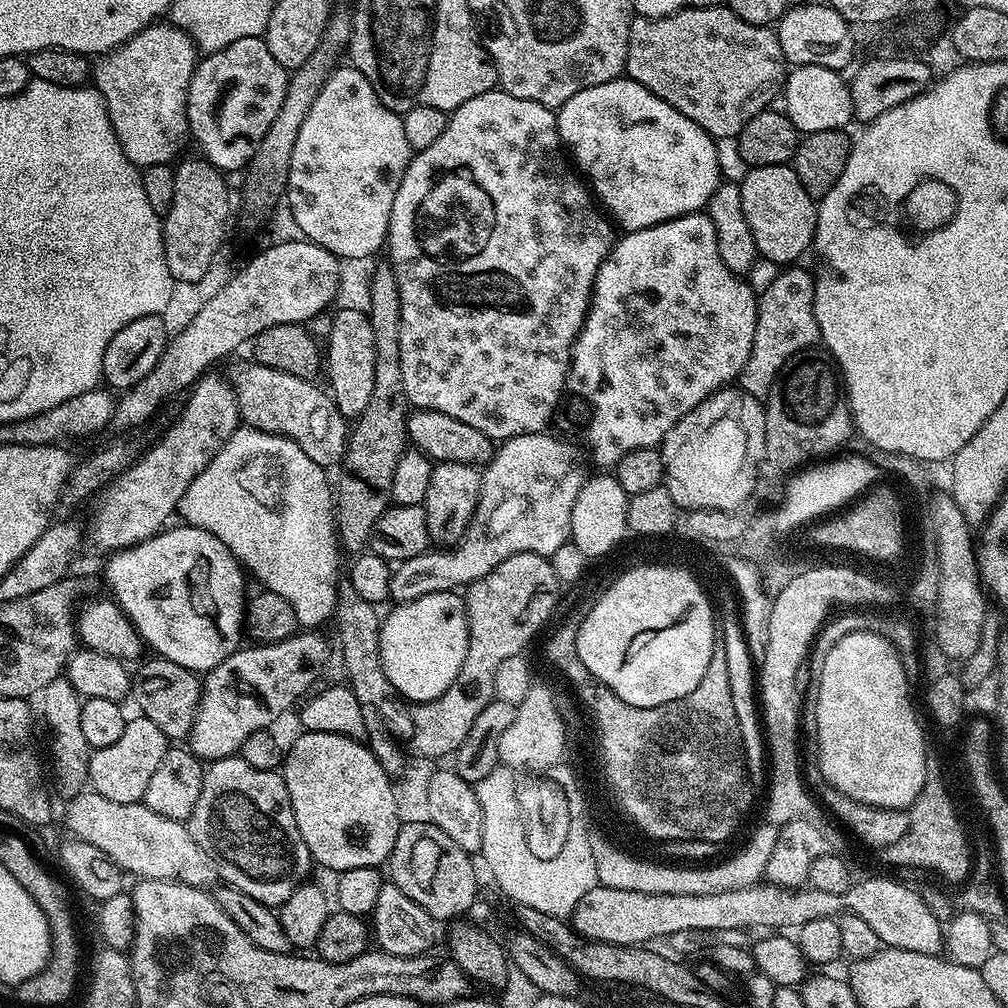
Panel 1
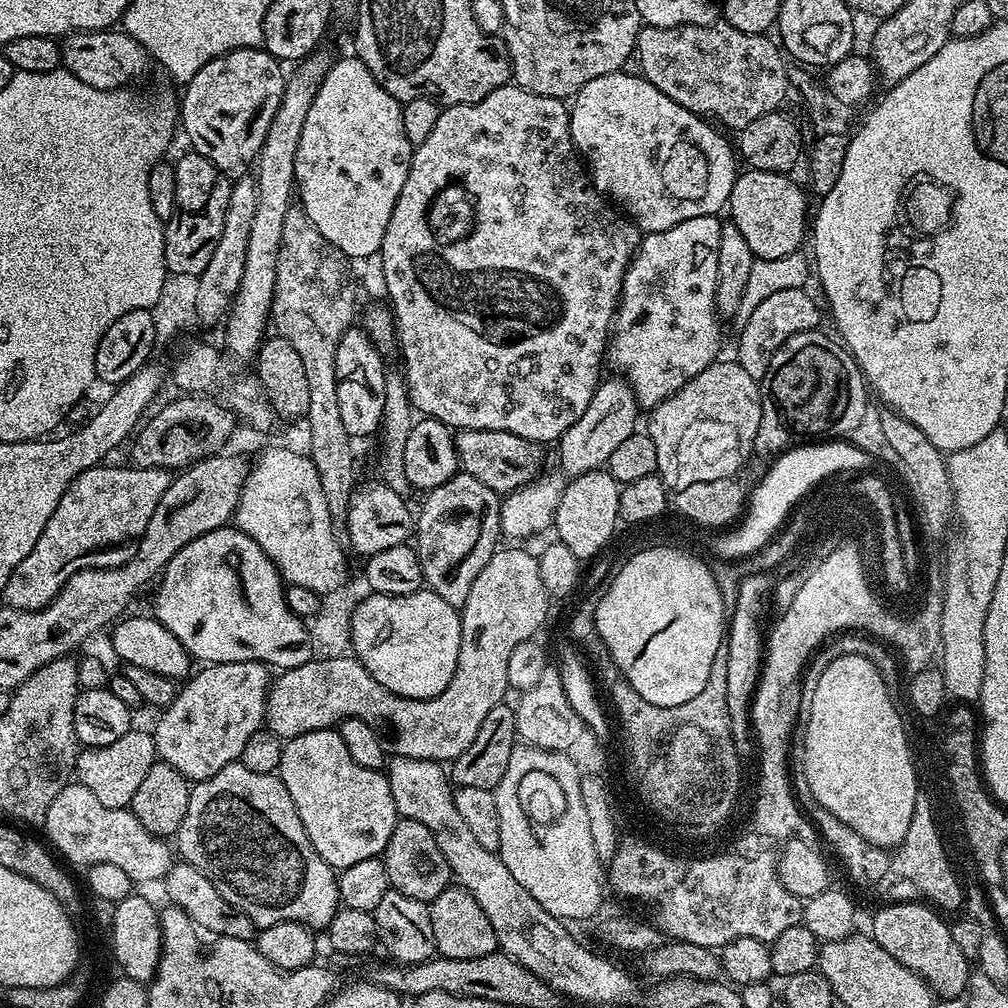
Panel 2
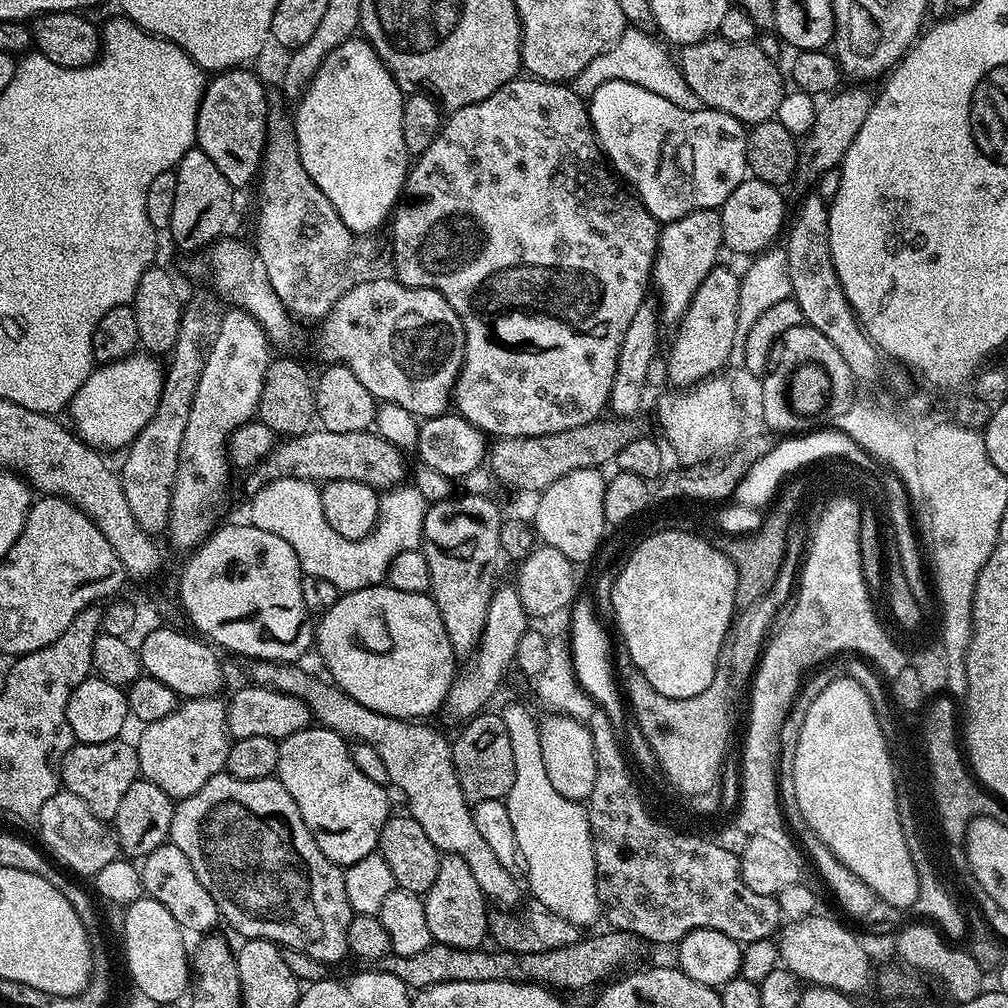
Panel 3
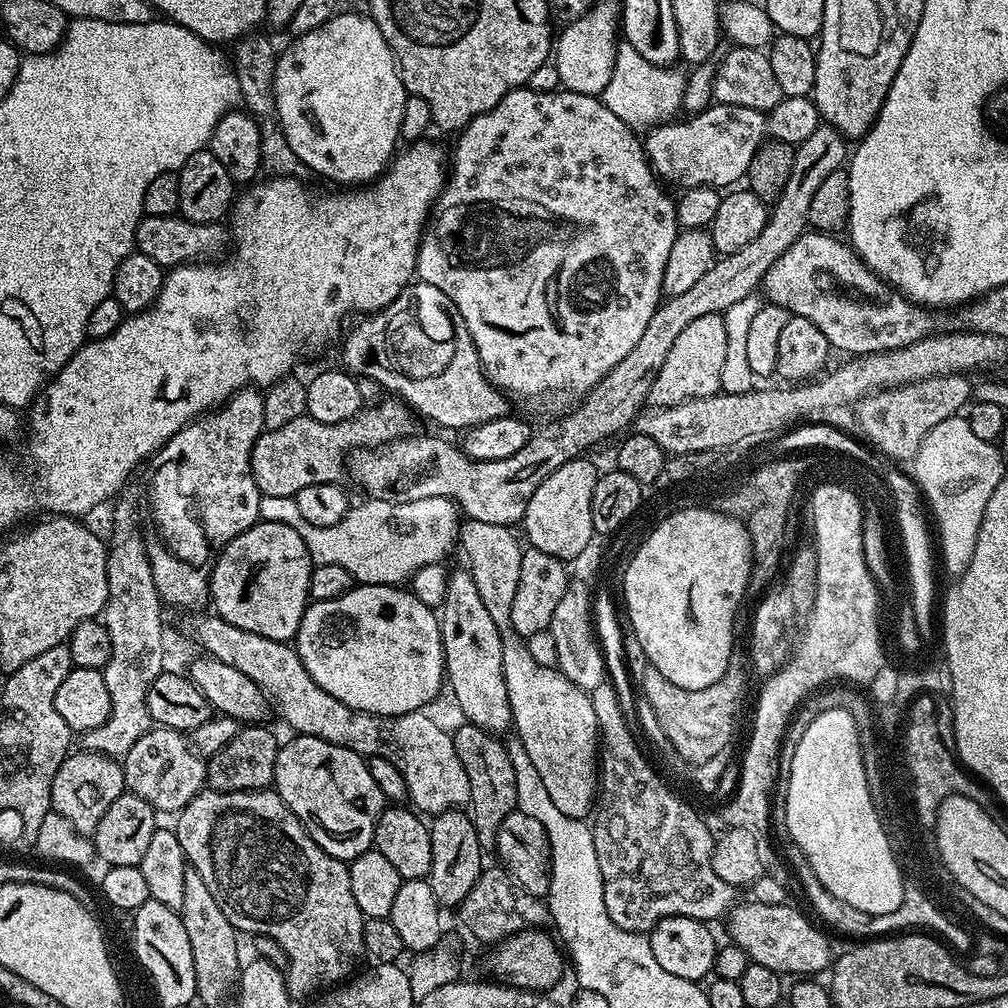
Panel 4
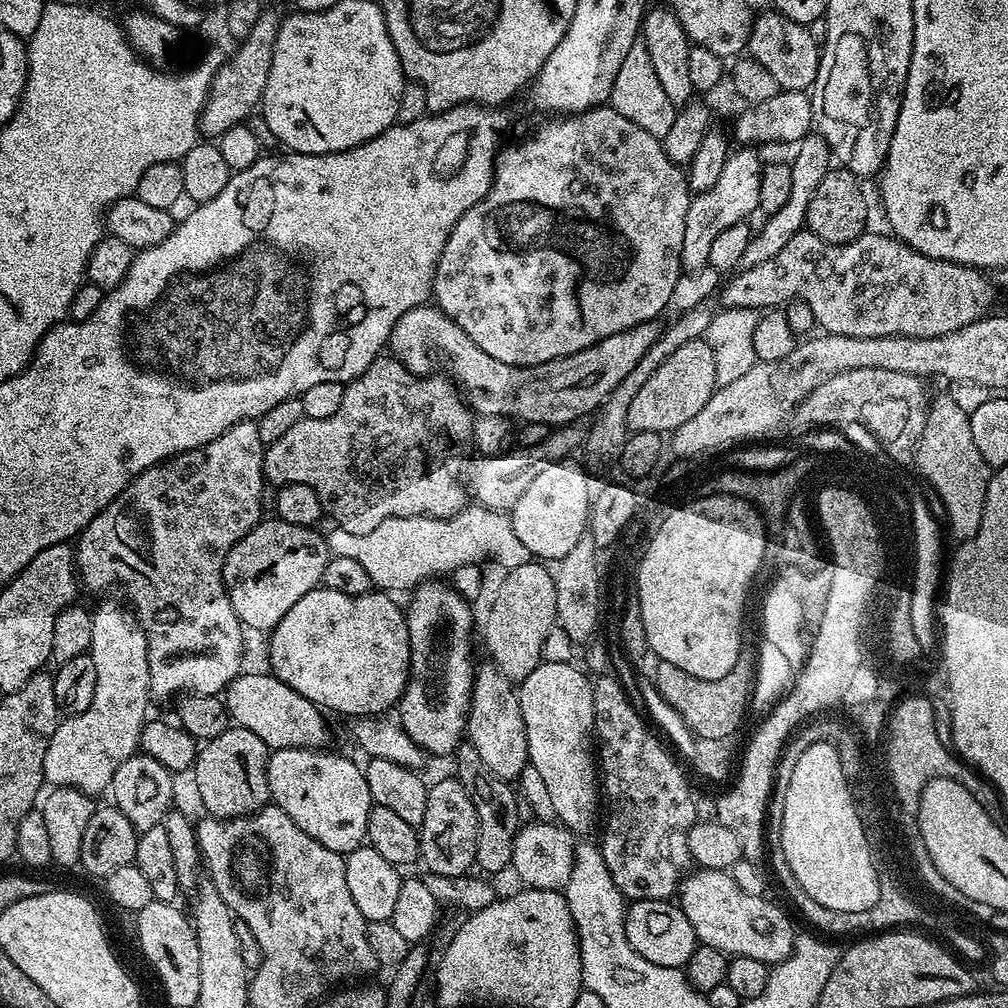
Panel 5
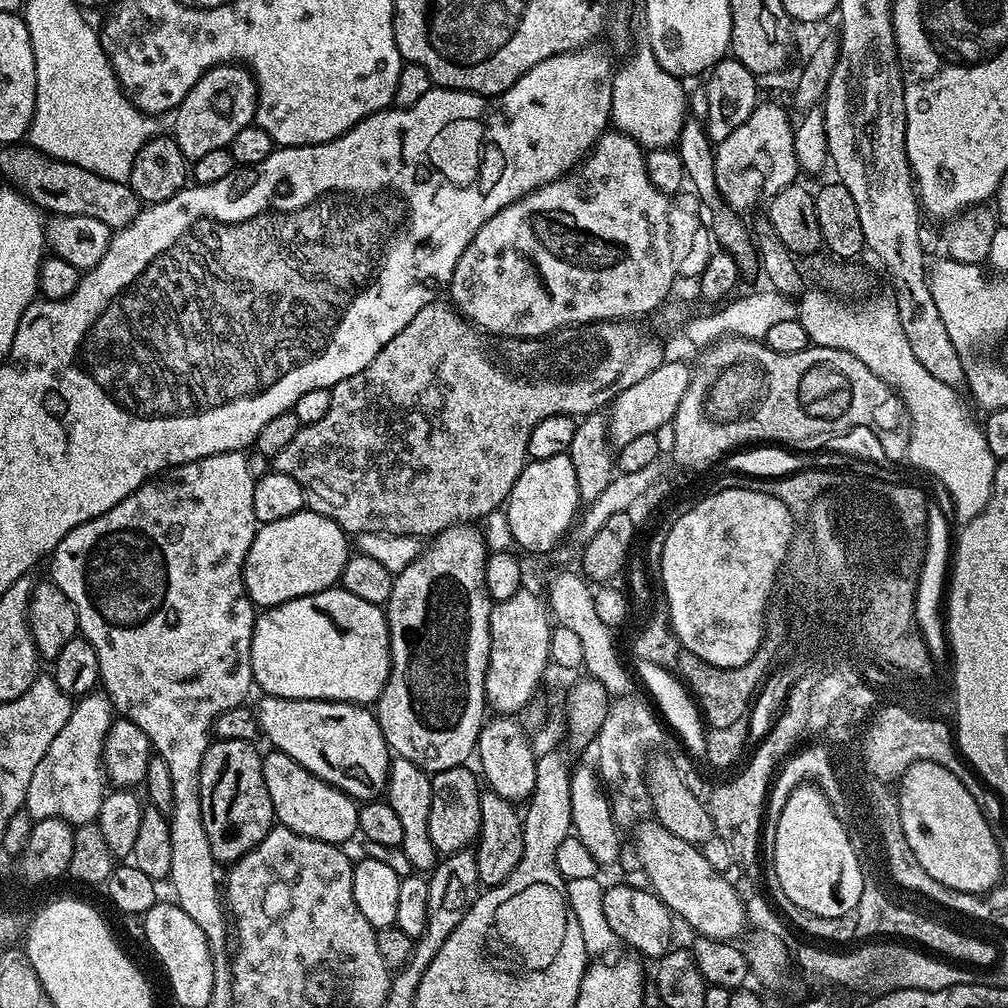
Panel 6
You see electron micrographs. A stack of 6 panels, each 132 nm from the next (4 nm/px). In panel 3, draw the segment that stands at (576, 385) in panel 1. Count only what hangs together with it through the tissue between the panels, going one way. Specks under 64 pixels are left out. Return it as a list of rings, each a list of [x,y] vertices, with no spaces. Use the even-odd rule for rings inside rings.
[[[695,208],[690,214],[686,214],[677,221],[665,223],[660,229],[660,241],[656,247],[656,261],[652,264],[651,283],[660,291],[658,295],[658,311],[660,319],[665,325],[679,325],[680,319],[686,314],[686,310],[690,306],[690,302],[694,298],[694,294],[698,290],[698,286],[702,286],[702,282],[706,278],[706,274],[710,274],[712,268],[717,267],[718,260],[716,255],[722,252],[722,218],[719,211],[714,208]]]

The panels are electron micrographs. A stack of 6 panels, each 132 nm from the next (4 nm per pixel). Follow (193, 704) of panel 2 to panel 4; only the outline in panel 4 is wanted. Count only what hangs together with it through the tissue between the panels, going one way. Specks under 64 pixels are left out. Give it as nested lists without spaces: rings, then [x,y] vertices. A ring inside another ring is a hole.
[[[153,726],[122,757],[124,786],[127,791],[146,798],[157,813],[179,812],[205,787],[208,770],[205,757],[193,749],[189,737],[173,728]]]

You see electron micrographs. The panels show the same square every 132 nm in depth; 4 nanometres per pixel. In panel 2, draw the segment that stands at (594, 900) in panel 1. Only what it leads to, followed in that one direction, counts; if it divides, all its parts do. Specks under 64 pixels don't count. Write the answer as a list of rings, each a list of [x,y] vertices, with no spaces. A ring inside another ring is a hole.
[[[919,903],[888,904],[878,909],[872,916],[870,935],[882,950],[886,950],[886,954],[890,954],[890,958],[920,976],[937,997],[963,997],[968,986],[970,960],[952,939],[949,921],[944,921],[944,916],[927,903]]]

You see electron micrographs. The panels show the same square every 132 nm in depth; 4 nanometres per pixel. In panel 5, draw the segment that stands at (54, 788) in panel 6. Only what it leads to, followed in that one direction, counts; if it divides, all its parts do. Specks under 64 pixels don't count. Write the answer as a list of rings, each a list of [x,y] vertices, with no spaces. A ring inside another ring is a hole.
[[[104,600],[91,609],[90,655],[94,674],[98,674],[94,698],[82,714],[64,716],[57,723],[44,759],[44,779],[49,785],[75,788],[93,798],[99,797],[99,792],[107,793],[112,786],[114,770],[118,770],[126,758],[137,755],[140,732],[150,716],[150,662],[146,634],[140,629],[135,615],[117,600]]]

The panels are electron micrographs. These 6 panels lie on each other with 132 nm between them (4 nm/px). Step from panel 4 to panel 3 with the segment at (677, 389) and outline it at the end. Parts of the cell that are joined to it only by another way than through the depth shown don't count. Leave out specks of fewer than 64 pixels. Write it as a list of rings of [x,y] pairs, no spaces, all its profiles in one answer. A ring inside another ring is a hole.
[[[723,266],[712,268],[710,274],[706,274],[675,329],[676,337],[668,352],[668,380],[672,383],[669,385],[691,388],[693,384],[717,375],[720,367],[727,365],[737,329],[740,279],[737,273]]]

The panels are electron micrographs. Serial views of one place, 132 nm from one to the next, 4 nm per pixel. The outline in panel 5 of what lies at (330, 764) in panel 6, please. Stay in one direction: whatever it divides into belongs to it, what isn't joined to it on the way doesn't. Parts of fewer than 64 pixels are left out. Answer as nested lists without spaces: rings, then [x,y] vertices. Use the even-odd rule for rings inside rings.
[[[248,672],[236,677],[228,685],[223,693],[222,699],[228,708],[231,723],[237,728],[251,730],[253,734],[258,734],[262,742],[268,745],[269,749],[278,748],[318,748],[323,749],[328,740],[328,724],[324,721],[325,713],[317,704],[302,698],[302,694],[294,691],[286,682],[282,682],[277,676],[264,672]]]

